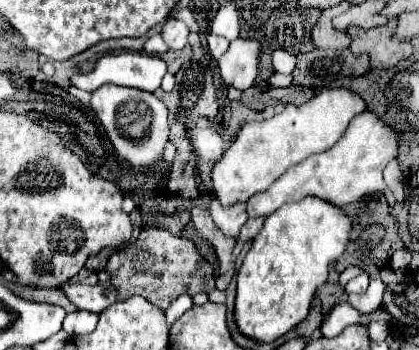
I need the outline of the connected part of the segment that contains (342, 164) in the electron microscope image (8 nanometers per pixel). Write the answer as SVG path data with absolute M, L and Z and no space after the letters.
M365 110L351 120L345 136L339 138L339 142L333 148L329 148L327 152L309 156L307 160L303 160L303 164L289 168L269 190L249 198L247 214L251 218L269 216L281 204L301 200L301 196L309 196L309 194L329 200L337 206L347 206L365 194L383 192L388 204L394 206L396 200L389 188L385 186L385 180L381 180L381 174L383 174L383 168L397 156L399 156L397 128L385 124L385 120L375 112Z

